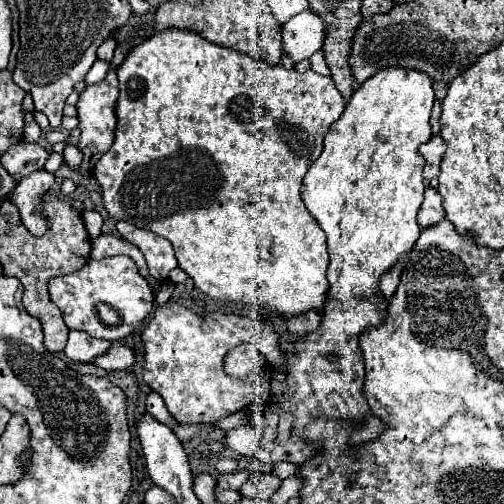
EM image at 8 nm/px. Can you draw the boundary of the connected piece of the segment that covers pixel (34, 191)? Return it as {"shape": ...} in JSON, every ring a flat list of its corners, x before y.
{"shape":[[40,168,40,170,34,170,32,174,24,176,12,192,12,200,20,208,24,226,36,236,44,234,48,228,46,218,40,214,40,202,42,202,42,194,52,184,54,184,54,174]]}

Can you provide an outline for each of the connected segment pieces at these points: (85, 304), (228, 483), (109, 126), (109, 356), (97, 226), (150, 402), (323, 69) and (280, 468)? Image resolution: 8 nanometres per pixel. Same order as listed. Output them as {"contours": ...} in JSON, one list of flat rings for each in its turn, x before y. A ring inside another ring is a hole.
{"contours":[[[110,256,102,260,90,258,80,270,64,278,50,280,50,298,60,308,64,322,70,330,82,330,92,334,94,338,104,338,110,342,122,340,128,334,132,334,154,306,154,292,148,280,138,272,130,256],[100,302,108,304,116,312,118,316,116,324,108,326,100,320,96,308]],[[240,470,240,472,232,472,232,474,222,474,218,476,218,488,234,488,238,490,240,486,246,484,246,480,250,478,250,470]],[[110,70,106,74,106,78,102,82,96,82,92,86,88,86,82,94,80,100,76,104,78,108,78,118,80,118,80,152,84,154,78,172,80,174,90,174,96,166,96,162,106,154,106,150,112,146,114,142,114,128,116,128,116,114,114,114,114,102,118,98,118,78,116,78,116,70]],[[114,344,100,358,96,358,94,364,104,370,126,370,136,364,136,350,130,346,116,346]],[[85,210,82,219,90,238,95,238,101,234,103,219,97,211]],[[151,391,150,394,147,395,146,410,148,410,156,420,160,420,162,424,166,424,168,428,176,428,176,426,178,426,178,422,174,422,174,416,168,414,166,404,164,404,164,400,162,400,160,394]],[[322,52,310,56,310,64,312,64,310,68,312,68,314,72,318,72,318,74,322,74,322,76,330,76,330,70,328,70,328,66,326,66,326,62,324,62]],[[278,462,272,472,278,476,278,478,288,478,288,476,294,476,298,470,302,468,302,464,290,464,290,462]]]}

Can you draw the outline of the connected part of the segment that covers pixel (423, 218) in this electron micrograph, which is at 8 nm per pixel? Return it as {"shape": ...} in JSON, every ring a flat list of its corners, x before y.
{"shape":[[426,188,424,202,422,202,420,212,418,212,418,224,422,228,426,228,426,226,432,226,432,224,440,222,444,216,446,214,444,214,444,208,442,208,440,194,434,188]]}

